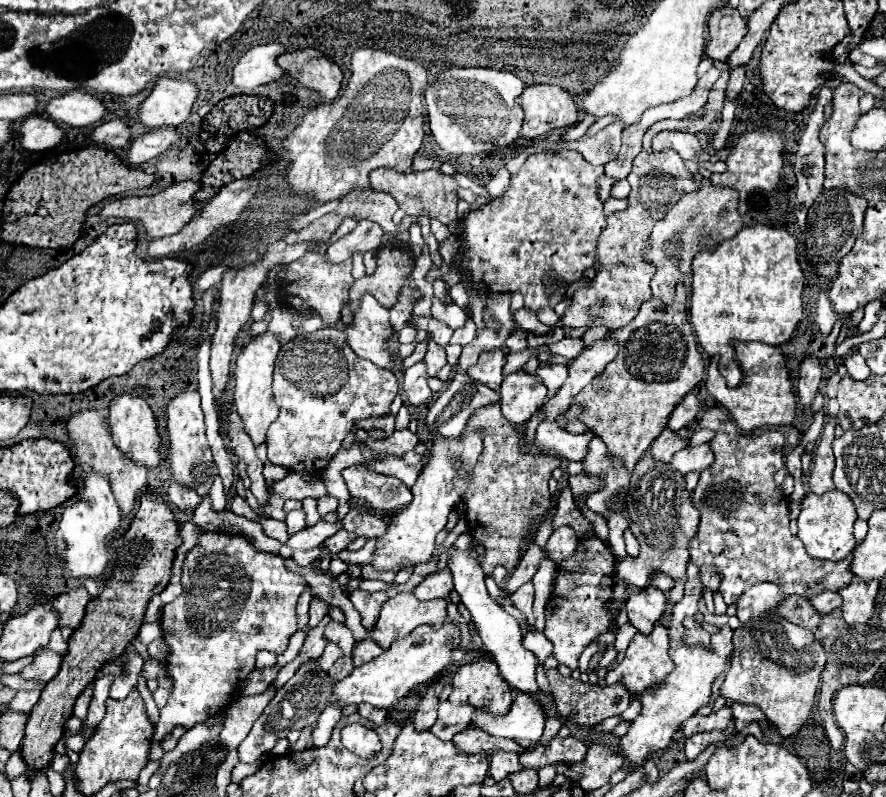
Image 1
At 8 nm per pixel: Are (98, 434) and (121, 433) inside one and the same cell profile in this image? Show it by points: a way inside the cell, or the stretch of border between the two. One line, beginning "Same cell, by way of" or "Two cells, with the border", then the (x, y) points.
Two cells, with the border (105, 414), (114, 444), (130, 460), (133, 460), (133, 463), (144, 465), (148, 469)

